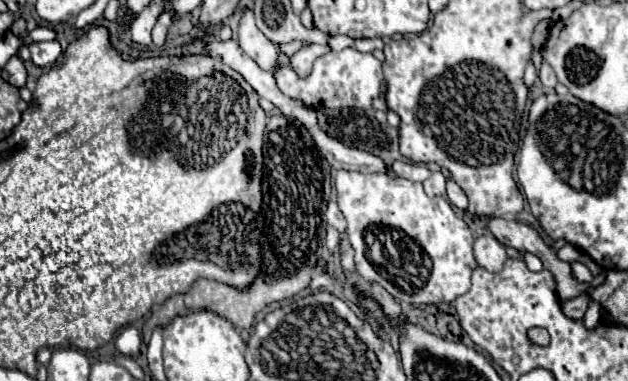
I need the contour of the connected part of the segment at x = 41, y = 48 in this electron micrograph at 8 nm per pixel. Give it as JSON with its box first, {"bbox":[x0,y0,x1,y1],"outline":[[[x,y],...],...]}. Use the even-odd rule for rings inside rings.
{"bbox":[29,39,61,67],"outline":[[[57,39],[53,41],[45,41],[45,43],[33,43],[29,45],[31,51],[31,61],[39,67],[47,67],[51,63],[57,61],[57,57],[61,55],[61,45]]]}

